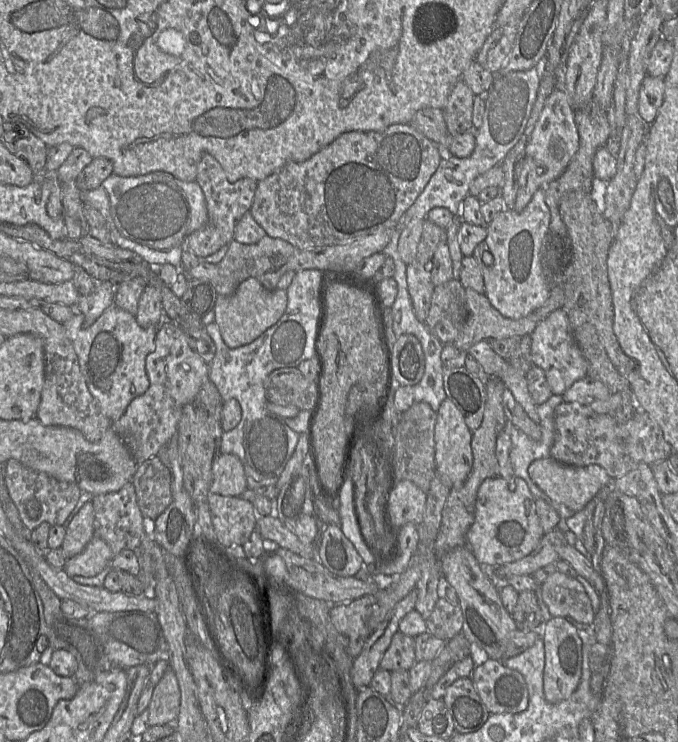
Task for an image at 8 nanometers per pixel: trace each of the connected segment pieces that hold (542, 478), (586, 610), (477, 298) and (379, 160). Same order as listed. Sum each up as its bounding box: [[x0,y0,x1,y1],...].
[[528,457,613,512],[540,570,595,625],[452,287,565,352],[249,124,441,249]]

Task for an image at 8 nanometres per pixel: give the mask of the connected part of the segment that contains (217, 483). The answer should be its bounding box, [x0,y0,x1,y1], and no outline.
[210,453,247,496]

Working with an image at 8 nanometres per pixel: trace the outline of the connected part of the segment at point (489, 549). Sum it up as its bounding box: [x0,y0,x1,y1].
[466,477,544,568]

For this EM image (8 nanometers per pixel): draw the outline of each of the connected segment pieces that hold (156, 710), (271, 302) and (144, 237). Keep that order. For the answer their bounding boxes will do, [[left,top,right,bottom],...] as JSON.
[[148,667,181,725],[214,278,287,348],[81,172,208,250]]

